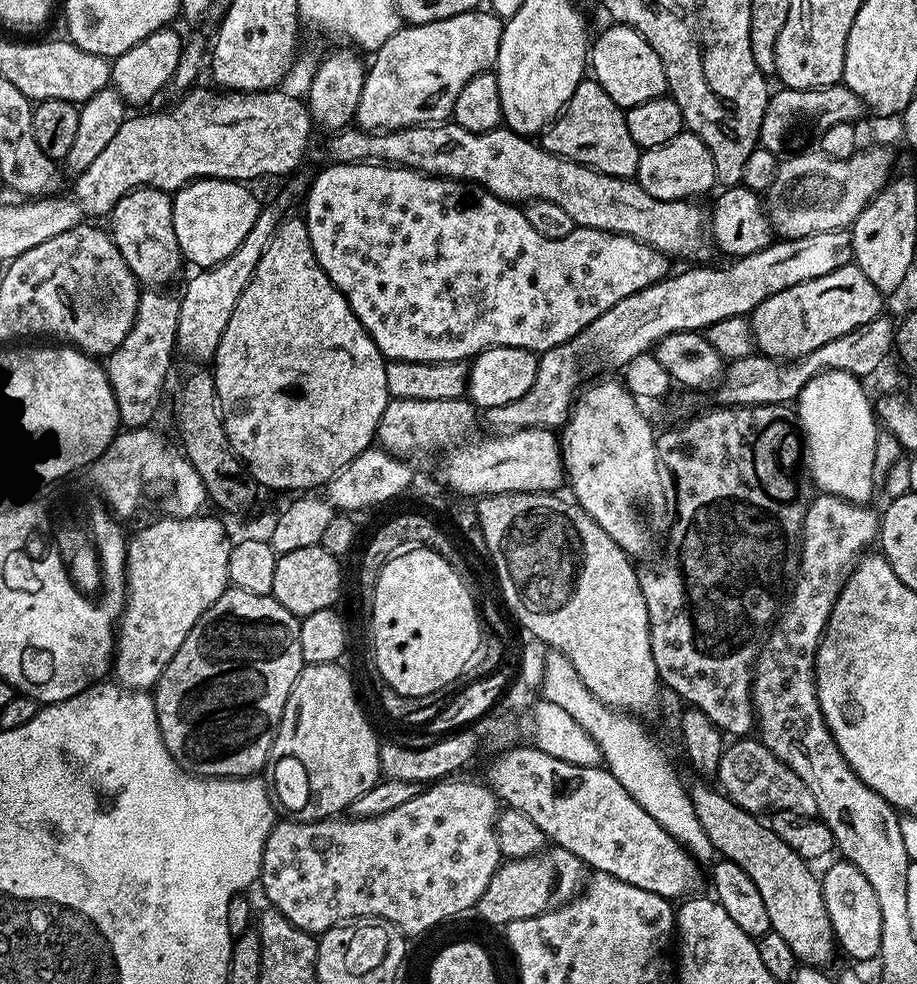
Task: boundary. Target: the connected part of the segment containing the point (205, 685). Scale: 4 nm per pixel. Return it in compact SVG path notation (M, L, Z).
M229 587L222 598L202 614L156 683L154 699L164 745L194 776L255 777L260 774L256 772L267 769L273 759L272 747L280 732L280 719L284 711L289 711L288 699L304 665L297 616L272 596L246 594L246 590Z

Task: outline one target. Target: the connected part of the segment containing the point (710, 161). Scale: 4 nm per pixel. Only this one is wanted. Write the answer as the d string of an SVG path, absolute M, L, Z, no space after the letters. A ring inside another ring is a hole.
M687 130L680 132L678 138L666 142L662 146L643 149L634 179L642 186L642 190L646 190L646 194L663 200L688 200L693 198L692 196L700 196L703 192L717 187L714 158L710 154L710 150L702 142L702 138L698 138L693 132Z

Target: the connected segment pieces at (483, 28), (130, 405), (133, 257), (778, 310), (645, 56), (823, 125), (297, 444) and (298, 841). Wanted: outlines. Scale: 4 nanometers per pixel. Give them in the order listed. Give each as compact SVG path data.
M477 10L475 12L467 12L466 14L454 14L454 18L446 18L438 22L401 26L394 35L386 38L386 42L382 42L382 46L371 57L372 64L370 60L370 63L367 65L367 76L354 119L355 127L363 128L366 132L393 132L399 128L413 128L419 124L445 123L451 117L454 110L454 102L458 102L458 94L462 94L462 88L466 86L466 82L470 82L470 78L474 78L479 72L491 69L495 65L503 29L504 20L491 10Z
M144 290L140 293L140 306L130 334L106 360L108 380L116 394L116 405L120 410L120 423L125 429L147 428L153 422L156 411L160 408L160 399L164 396L164 383L168 380L168 371L172 368L172 352L177 351L176 335L178 334L178 314L180 301L174 295L167 296L164 290Z
M135 188L133 192L127 192L121 200L112 207L110 213L110 221L112 220L112 228L110 227L110 235L114 243L118 246L118 250L126 262L130 266L130 270L136 276L137 281L144 286L168 286L172 279L180 272L180 267L185 267L186 261L182 253L180 253L180 247L178 246L178 234L174 234L174 214L172 213L172 196L169 193L162 191L160 188Z
M849 262L830 274L822 274L822 278L814 278L767 296L750 314L752 339L755 347L773 360L798 360L826 346L826 342L879 317L882 312L880 300L881 293L876 291L870 278L866 278L855 263Z
M613 23L611 27L597 40L595 37L590 48L590 72L602 90L606 90L616 105L625 110L665 95L668 92L666 74L660 56L650 42L626 24Z
M843 83L835 84L834 86L830 86L829 88L812 88L807 92L806 90L798 90L797 88L784 88L782 94L784 94L784 100L776 100L776 98L769 99L768 109L766 110L766 114L762 118L762 126L760 127L760 142L759 147L765 148L766 150L770 150L771 152L780 154L783 153L782 150L788 144L788 139L792 136L792 127L795 126L799 120L808 120L808 124L812 128L817 128L817 130L823 130L829 128L830 126L838 126L839 124L856 124L859 121L859 116L866 112L864 101L860 99L858 94L854 94L848 88L844 87Z
M285 218L281 222L280 229L276 232L275 238L270 242L270 246L266 246L266 250L258 262L258 270L254 270L254 274L250 278L250 282L246 286L242 298L238 298L238 306L234 306L234 314L230 314L230 326L226 326L226 334L222 334L222 342L218 342L218 350L214 357L214 365L216 364L216 368L214 367L214 375L216 378L216 389L218 390L218 402L220 403L222 414L224 415L224 429L226 430L226 438L228 439L228 447L240 457L248 475L252 477L257 485L263 486L263 484L265 484L266 487L277 488L280 492L296 492L292 494L304 494L309 490L312 490L308 488L316 488L319 484L320 487L327 485L328 481L335 478L335 476L351 462L351 460L358 458L358 454L367 452L369 448L373 447L374 441L376 440L376 428L380 425L380 419L386 410L390 397L388 395L386 384L387 370L385 368L385 356L378 350L378 346L370 338L370 334L362 326L362 322L358 322L358 318L354 314L352 307L349 306L347 298L336 289L334 282L330 282L328 275L322 270L322 266L318 262L318 258L312 249L307 223L300 218L297 218L297 220L292 219L293 218Z
M445 778L431 786L425 787L410 802L404 802L398 806L398 810L390 810L384 816L349 818L346 816L327 817L318 821L290 822L277 821L271 834L268 835L266 846L263 850L263 866L261 868L260 887L262 886L268 901L267 903L285 914L292 925L298 926L304 932L323 934L331 928L352 919L364 919L366 917L378 917L391 922L405 935L412 938L418 936L443 920L456 916L466 910L471 911L475 904L482 898L486 886L490 886L490 880L500 869L502 857L496 833L496 817L498 815L498 797L487 783L475 784L472 780L456 780L460 778Z

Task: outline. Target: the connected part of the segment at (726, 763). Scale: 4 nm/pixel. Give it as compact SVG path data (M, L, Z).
M737 739L723 749L718 779L720 778L721 784L719 787L728 799L753 814L761 814L760 812L766 811L767 808L772 808L771 810L794 812L801 818L815 817L817 810L814 794L810 794L806 782L802 782L802 778L798 778L798 774L794 774L794 770L783 764L759 739L752 739Z

